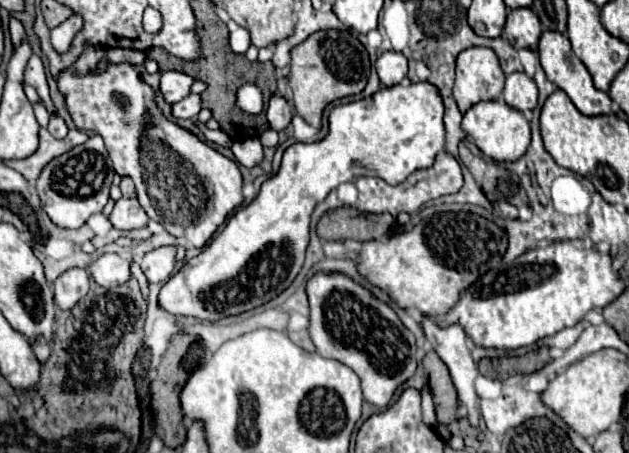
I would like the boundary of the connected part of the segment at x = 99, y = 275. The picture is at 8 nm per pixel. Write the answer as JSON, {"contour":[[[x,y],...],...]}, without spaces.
{"contour":[[[106,253],[90,265],[90,273],[98,285],[114,287],[114,285],[126,283],[132,277],[130,265],[132,265],[130,259],[124,259],[116,253]]]}

